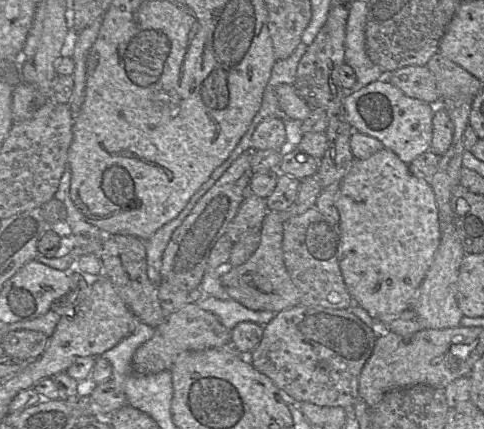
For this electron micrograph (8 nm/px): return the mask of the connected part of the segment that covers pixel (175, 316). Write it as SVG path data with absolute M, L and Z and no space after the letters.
M190 302L168 315L165 321L155 328L152 338L136 350L132 360L133 370L141 375L171 371L178 357L184 353L231 346L230 333L216 315L202 309L197 303Z

